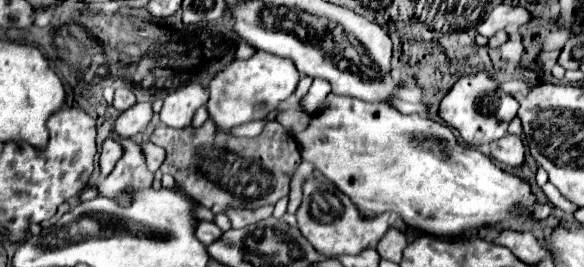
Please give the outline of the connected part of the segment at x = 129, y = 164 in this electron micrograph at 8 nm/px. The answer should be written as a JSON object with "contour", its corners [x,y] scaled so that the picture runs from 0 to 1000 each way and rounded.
{"contour":[[[226,517],[199,524],[212,539],[212,584],[202,599],[192,652],[168,689],[168,727],[199,749],[205,772],[216,772],[226,749],[226,719],[260,697],[260,652],[247,614],[243,554]]]}

